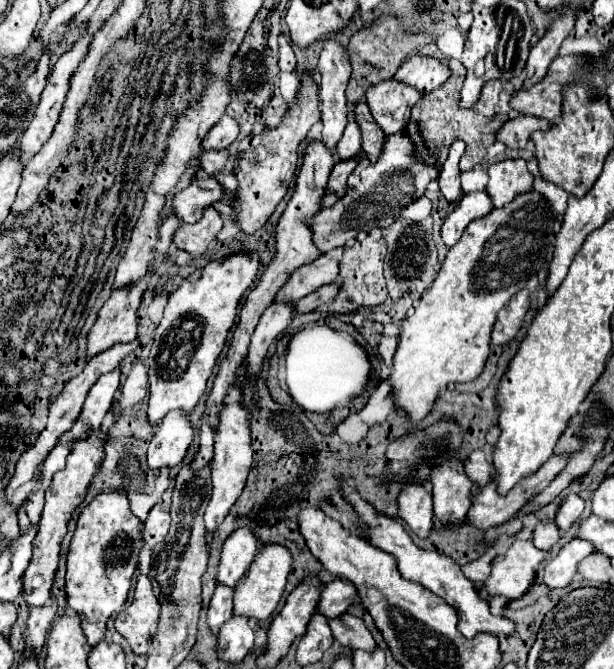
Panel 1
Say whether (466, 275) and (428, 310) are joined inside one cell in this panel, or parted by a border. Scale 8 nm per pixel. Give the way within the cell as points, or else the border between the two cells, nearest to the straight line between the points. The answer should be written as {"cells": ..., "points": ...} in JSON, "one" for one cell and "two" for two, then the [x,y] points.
{"cells":"one","points":[[454,301]]}

